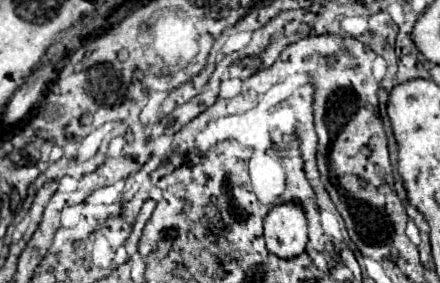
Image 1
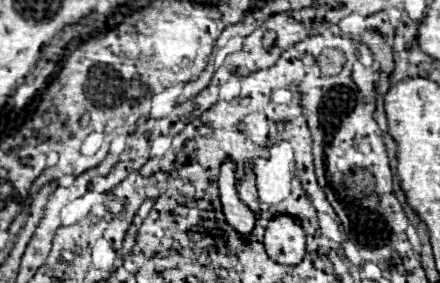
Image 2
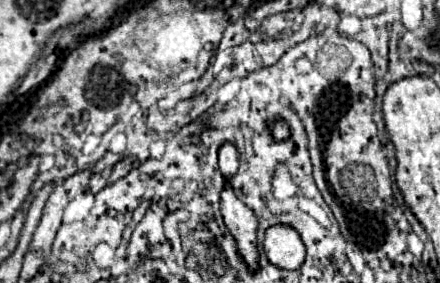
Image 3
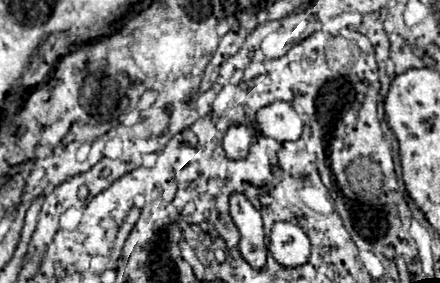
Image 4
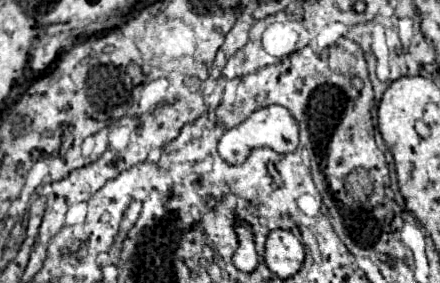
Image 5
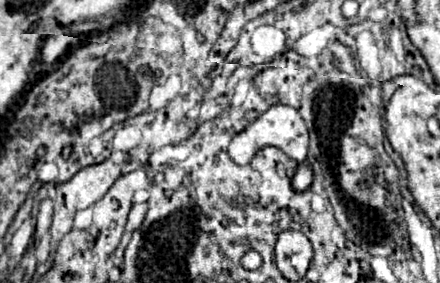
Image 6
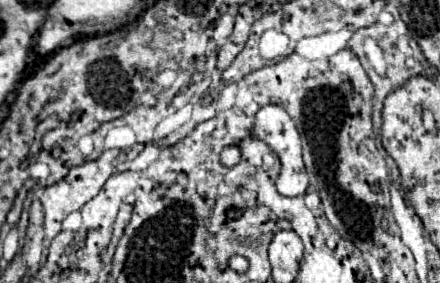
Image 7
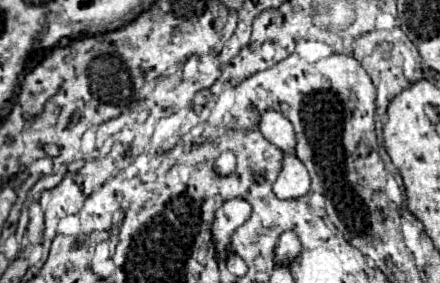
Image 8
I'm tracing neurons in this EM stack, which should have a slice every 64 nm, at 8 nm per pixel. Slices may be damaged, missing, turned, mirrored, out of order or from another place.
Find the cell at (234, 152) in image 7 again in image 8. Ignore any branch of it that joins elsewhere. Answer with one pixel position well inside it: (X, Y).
(226, 163)

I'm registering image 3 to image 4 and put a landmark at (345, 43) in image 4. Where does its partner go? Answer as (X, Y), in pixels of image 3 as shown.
(340, 50)

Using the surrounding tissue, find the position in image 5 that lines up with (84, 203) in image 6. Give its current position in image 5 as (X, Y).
(75, 203)

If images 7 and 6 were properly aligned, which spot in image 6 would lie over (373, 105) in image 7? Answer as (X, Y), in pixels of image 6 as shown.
(382, 105)

